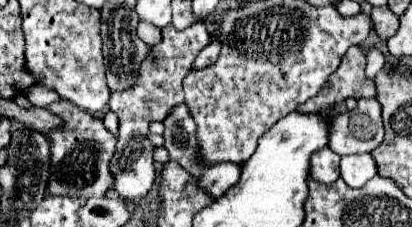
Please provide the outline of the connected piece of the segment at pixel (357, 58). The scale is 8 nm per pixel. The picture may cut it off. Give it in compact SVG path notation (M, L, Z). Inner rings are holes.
M359 47L347 49L339 69L329 77L321 93L317 97L305 101L305 105L299 105L299 113L323 113L331 109L335 103L341 103L349 97L363 99L363 97L375 97L375 83L365 77L365 55Z

